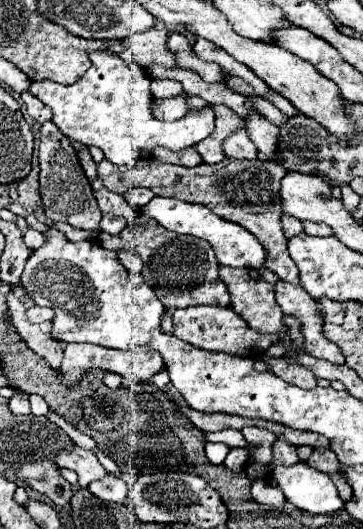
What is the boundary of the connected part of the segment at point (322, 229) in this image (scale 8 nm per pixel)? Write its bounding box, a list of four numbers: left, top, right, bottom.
[304,223,332,237]

